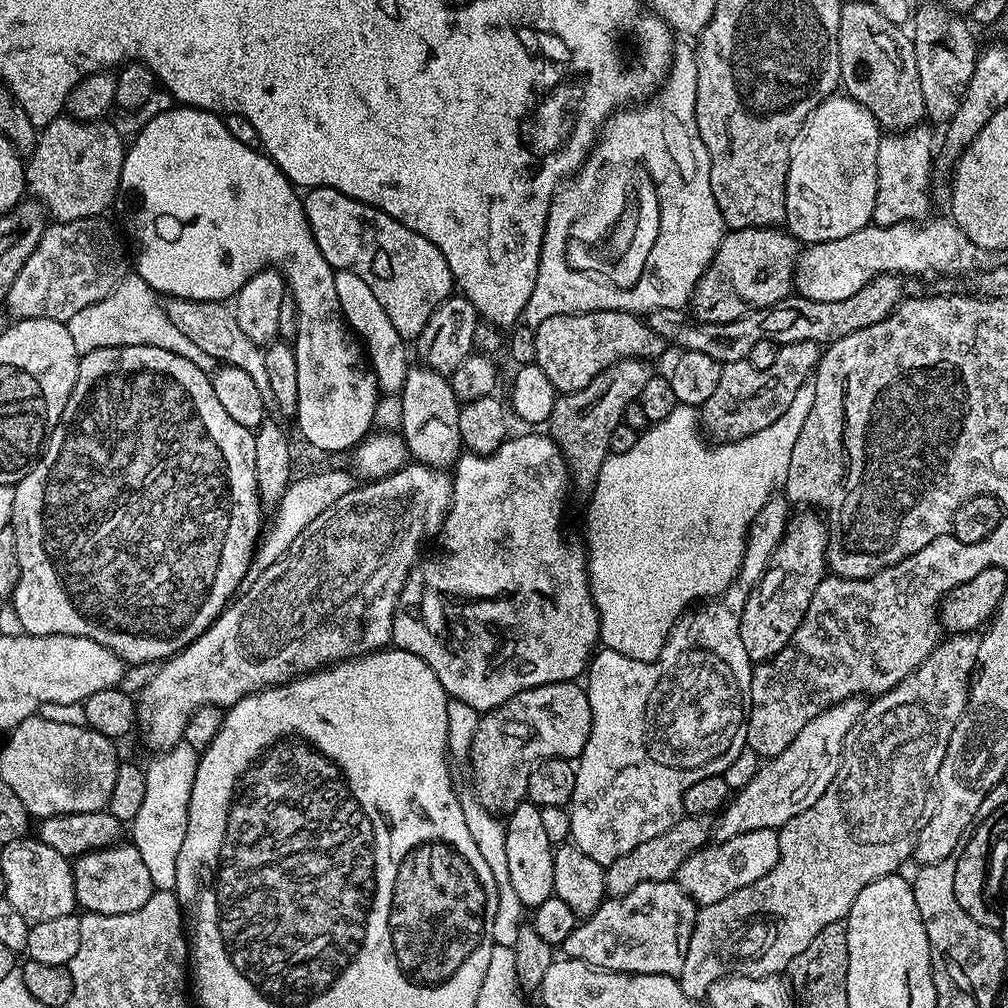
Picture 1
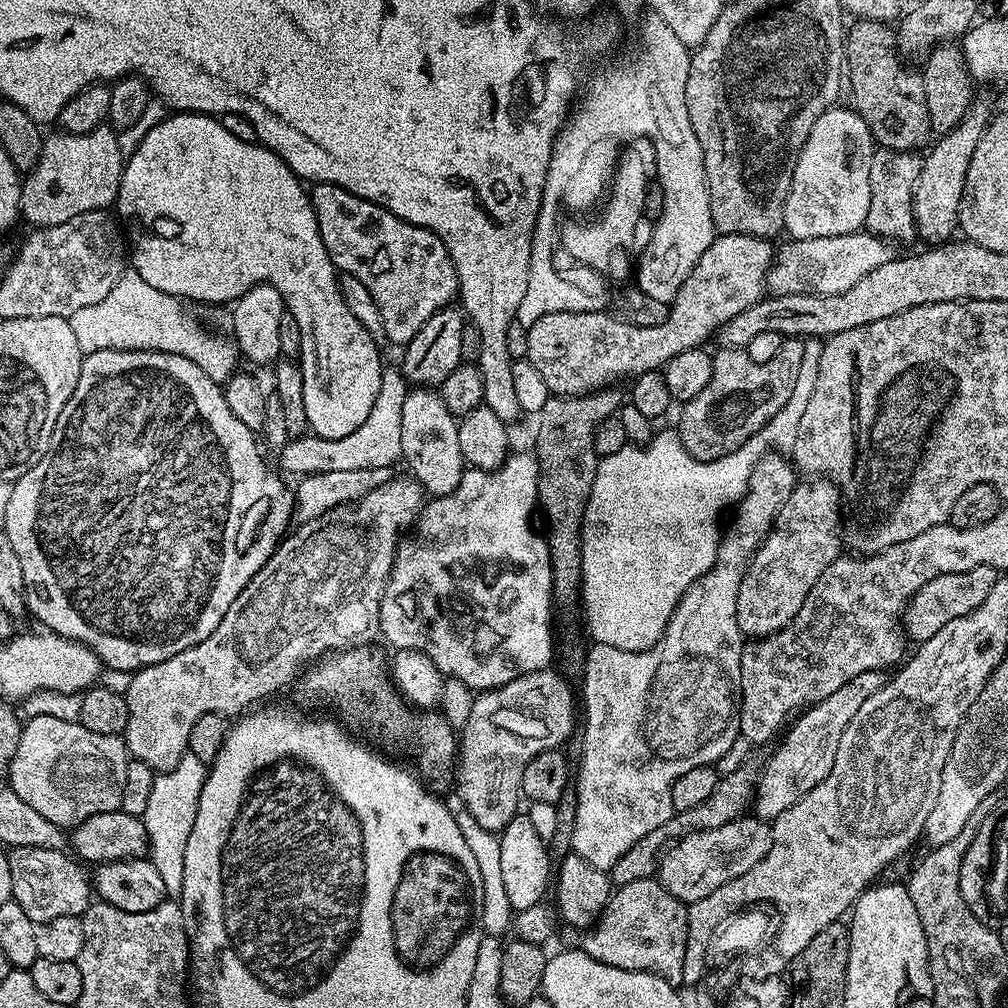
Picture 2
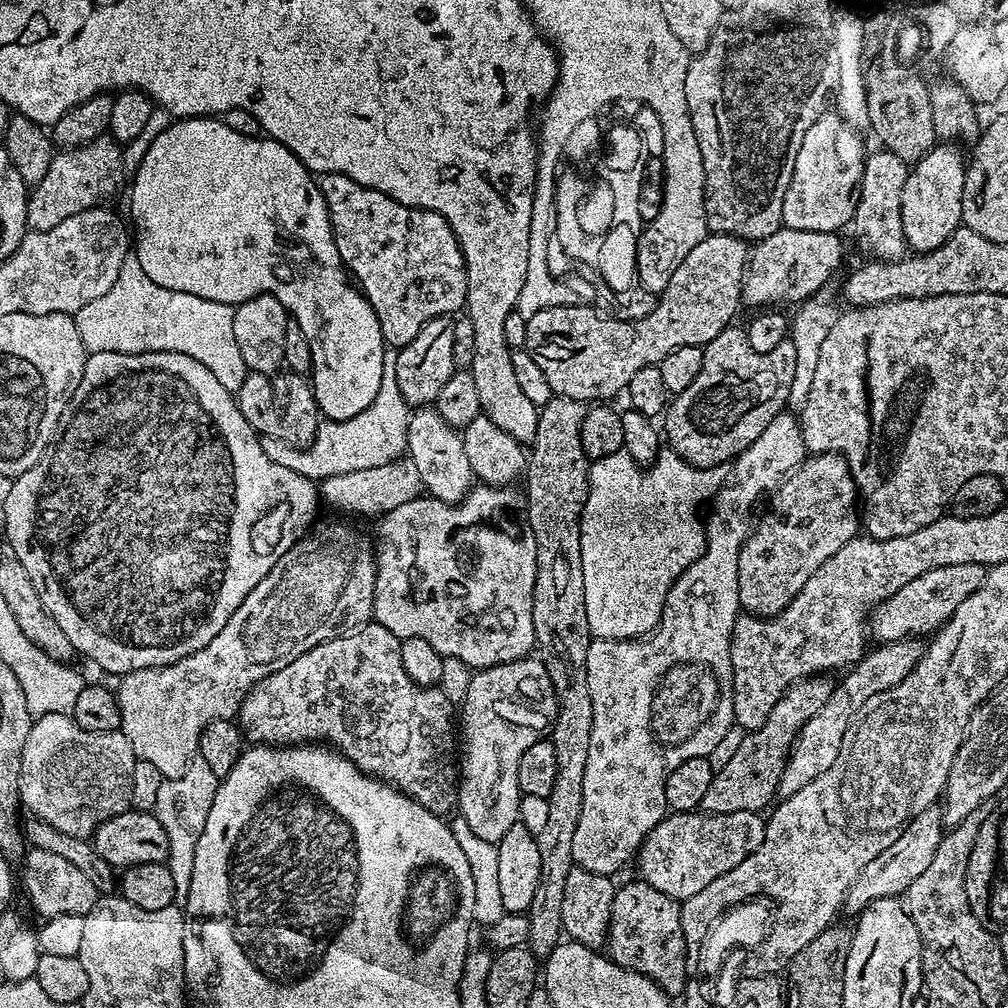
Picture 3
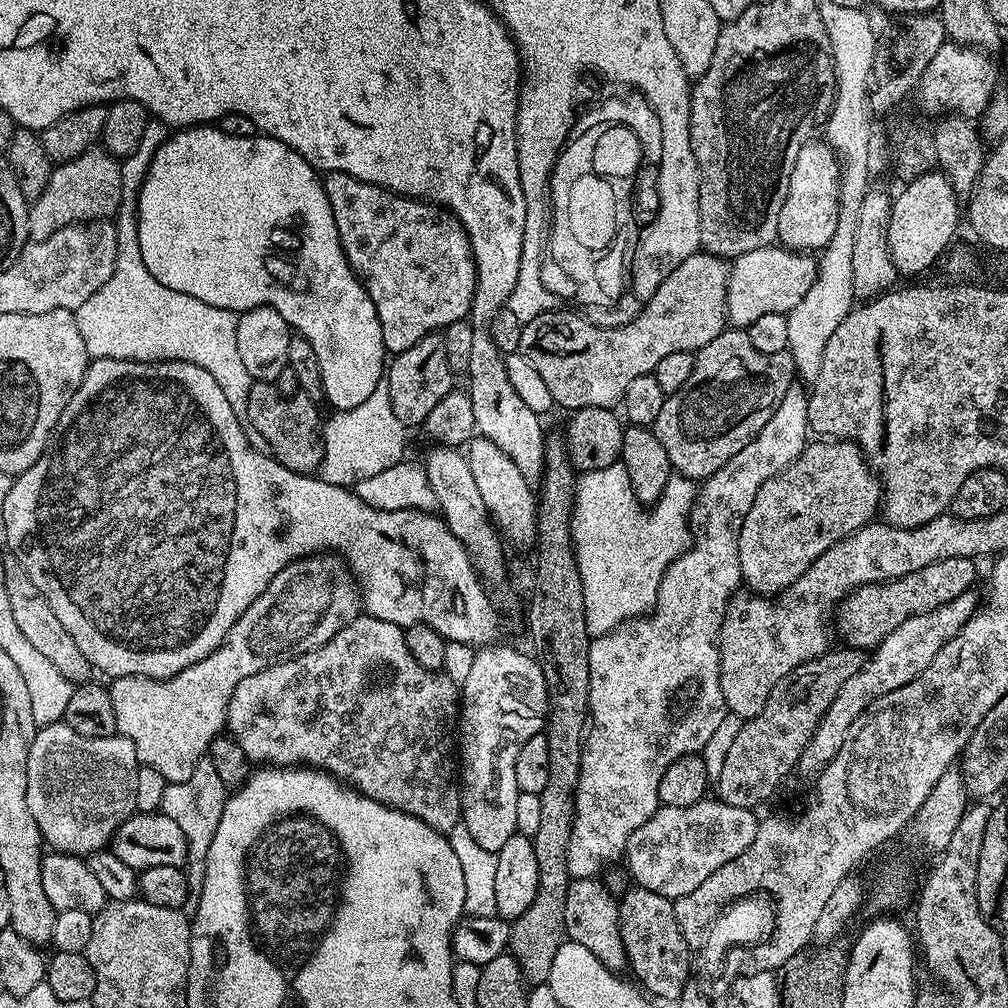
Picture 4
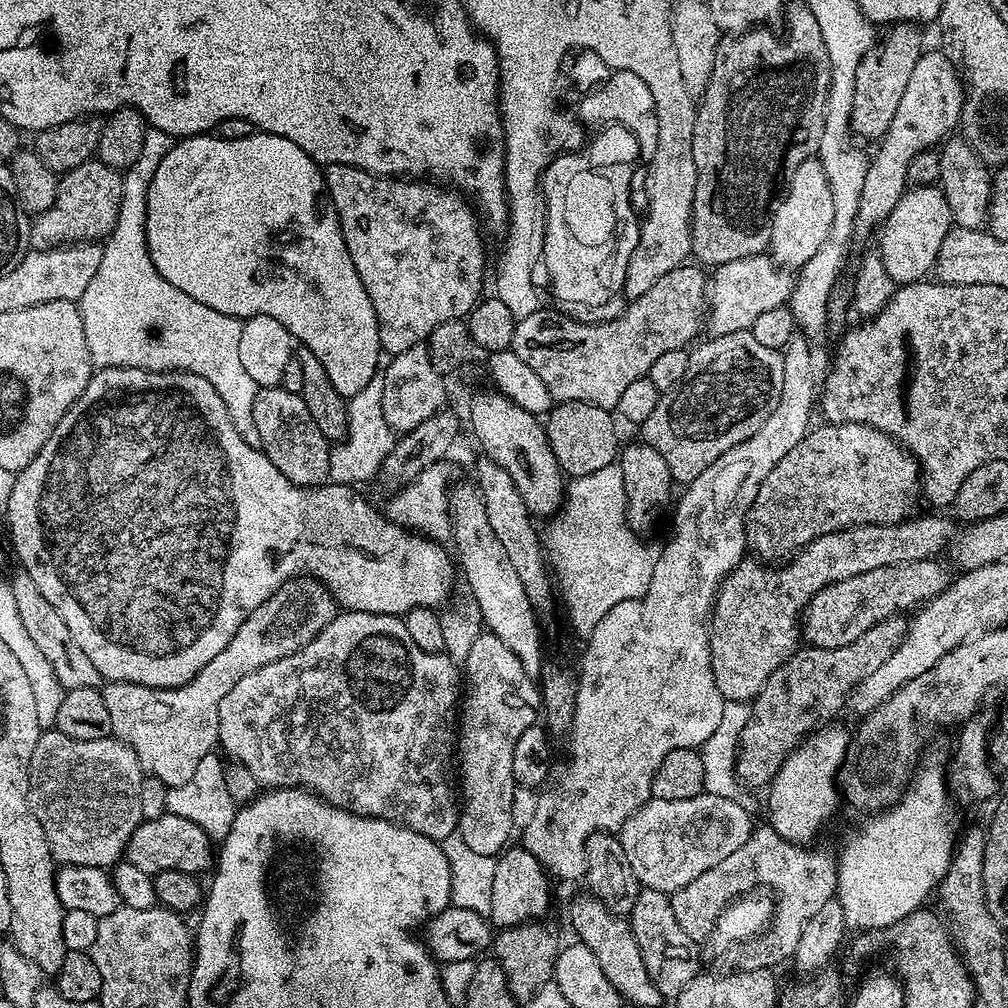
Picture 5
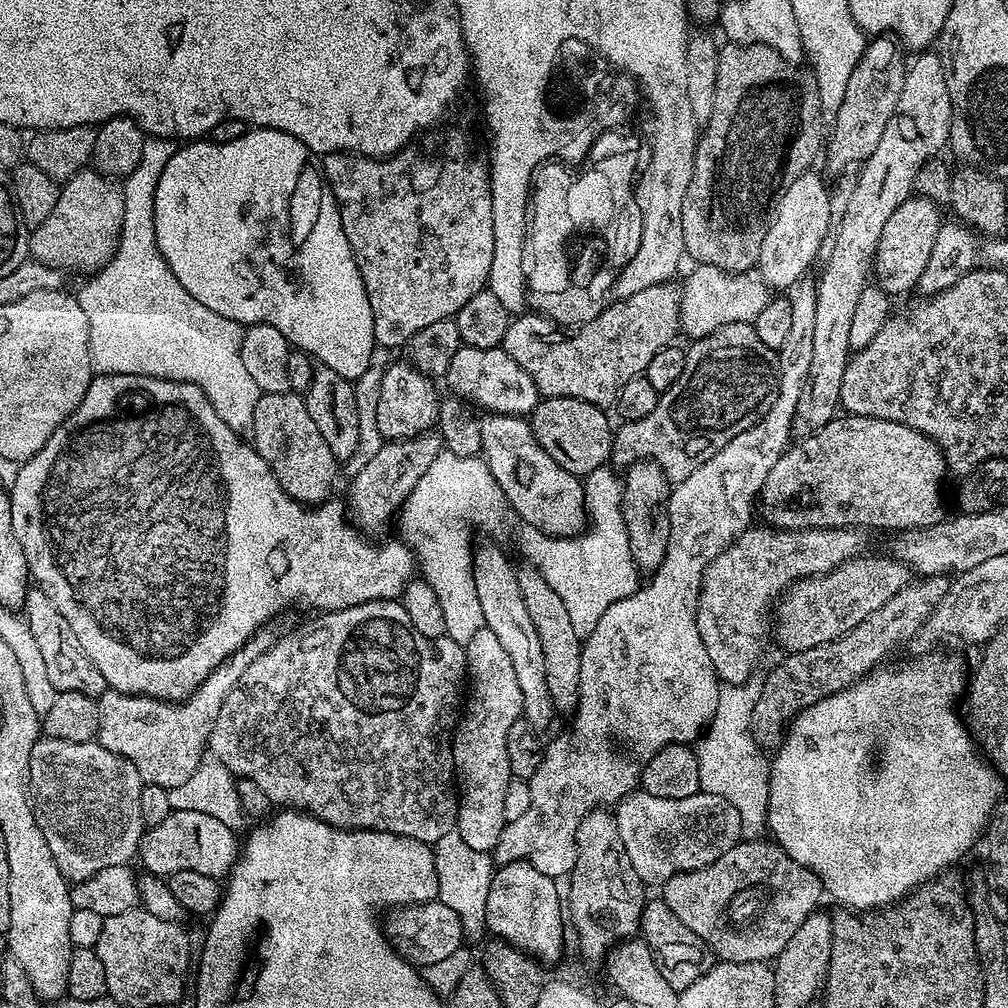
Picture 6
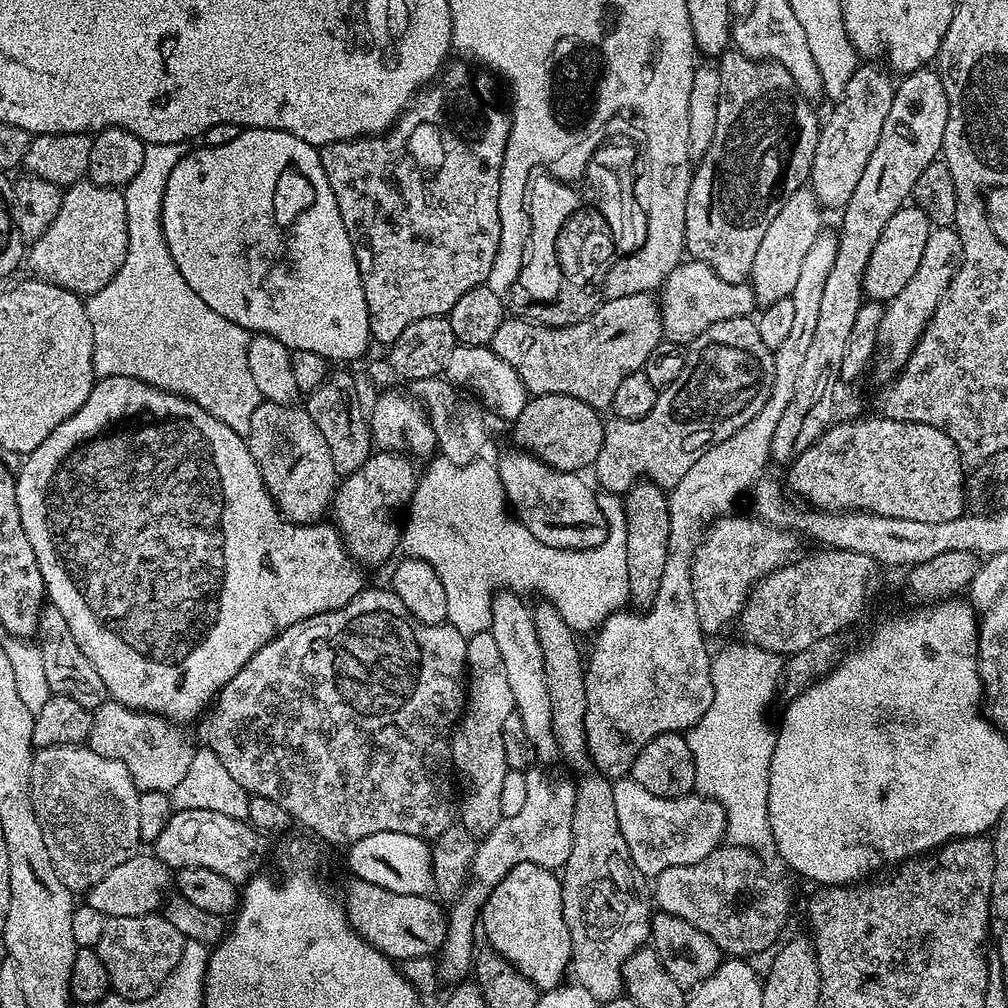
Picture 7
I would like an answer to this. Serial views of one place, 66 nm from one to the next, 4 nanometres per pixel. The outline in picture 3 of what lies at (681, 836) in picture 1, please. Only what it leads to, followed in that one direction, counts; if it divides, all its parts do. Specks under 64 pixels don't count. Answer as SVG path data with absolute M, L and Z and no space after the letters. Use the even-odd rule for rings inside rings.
M824 674L809 676L784 692L782 698L774 704L770 715L756 731L747 732L728 760L721 763L701 802L705 812L725 816L732 813L765 811L777 795L780 787L782 770L788 761L789 750L796 741L802 726L822 710L835 688L831 677Z

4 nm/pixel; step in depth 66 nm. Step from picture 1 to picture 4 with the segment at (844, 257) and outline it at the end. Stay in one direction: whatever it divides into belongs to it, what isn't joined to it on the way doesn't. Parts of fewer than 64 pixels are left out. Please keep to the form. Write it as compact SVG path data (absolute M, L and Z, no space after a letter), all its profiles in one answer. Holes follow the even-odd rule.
M769 246L735 257L728 277L728 320L736 330L746 330L762 314L788 313L798 306L816 277L818 260L804 250Z

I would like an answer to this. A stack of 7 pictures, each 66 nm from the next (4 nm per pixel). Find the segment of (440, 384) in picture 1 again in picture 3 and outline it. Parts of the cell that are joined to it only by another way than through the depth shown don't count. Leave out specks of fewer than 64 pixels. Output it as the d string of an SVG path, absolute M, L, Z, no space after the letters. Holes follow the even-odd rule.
M420 406L408 418L407 459L418 466L423 491L447 504L459 504L474 484L470 461L466 459L464 437L436 413L435 407Z

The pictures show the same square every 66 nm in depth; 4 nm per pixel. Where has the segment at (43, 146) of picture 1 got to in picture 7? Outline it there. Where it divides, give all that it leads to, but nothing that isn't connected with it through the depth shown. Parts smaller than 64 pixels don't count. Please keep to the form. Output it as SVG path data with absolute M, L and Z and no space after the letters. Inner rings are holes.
M87 178L67 185L63 194L58 218L42 238L31 241L26 264L36 271L33 273L39 279L87 298L102 290L118 274L122 262L126 262L126 202L121 189L103 188Z

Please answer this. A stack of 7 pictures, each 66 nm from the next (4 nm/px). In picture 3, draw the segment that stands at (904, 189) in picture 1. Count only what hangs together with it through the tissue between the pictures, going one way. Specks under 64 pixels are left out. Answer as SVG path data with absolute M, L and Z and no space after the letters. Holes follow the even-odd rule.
M883 150L869 155L864 162L864 173L860 179L854 229L860 235L860 244L869 252L869 257L884 262L889 258L900 258L909 251L902 234L902 192L908 181L909 165L894 154Z

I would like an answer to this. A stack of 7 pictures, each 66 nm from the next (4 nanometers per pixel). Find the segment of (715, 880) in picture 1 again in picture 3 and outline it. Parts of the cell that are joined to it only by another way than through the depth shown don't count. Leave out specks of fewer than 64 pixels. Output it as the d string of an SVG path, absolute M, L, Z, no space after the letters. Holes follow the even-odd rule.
M695 810L665 816L640 845L639 875L654 890L683 902L722 874L734 870L742 858L754 854L764 841L765 817L759 812L722 814Z

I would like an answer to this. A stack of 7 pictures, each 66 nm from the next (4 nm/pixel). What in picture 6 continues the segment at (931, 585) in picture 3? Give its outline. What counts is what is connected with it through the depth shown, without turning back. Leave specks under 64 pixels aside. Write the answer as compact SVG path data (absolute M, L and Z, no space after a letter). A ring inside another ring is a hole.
M861 554L853 560L846 561L842 566L830 570L821 576L808 576L789 586L779 597L774 608L774 640L784 647L785 653L809 650L810 647L820 646L822 643L834 642L842 638L848 631L858 626L864 618L879 610L898 590L902 590L910 581L910 569L901 560L891 555L867 556Z

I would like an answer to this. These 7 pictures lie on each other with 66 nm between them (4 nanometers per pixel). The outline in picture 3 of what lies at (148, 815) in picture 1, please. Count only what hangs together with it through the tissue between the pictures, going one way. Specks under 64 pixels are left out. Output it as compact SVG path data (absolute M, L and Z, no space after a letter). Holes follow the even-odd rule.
M198 754L188 763L186 774L173 780L165 780L162 790L158 790L158 802L154 815L166 830L168 839L168 859L170 874L174 874L176 904L183 906L190 894L190 874L194 874L194 848L206 826L206 814L210 814L210 802L214 802L218 777L210 770L208 763Z

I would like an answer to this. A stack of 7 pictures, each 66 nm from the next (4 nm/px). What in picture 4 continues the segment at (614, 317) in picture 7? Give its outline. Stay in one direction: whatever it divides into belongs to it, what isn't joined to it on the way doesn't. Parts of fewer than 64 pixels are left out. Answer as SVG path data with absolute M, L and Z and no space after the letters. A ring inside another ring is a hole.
M698 251L678 270L670 270L670 278L654 290L638 318L626 326L596 328L579 311L543 312L524 324L518 351L546 381L553 405L567 410L615 409L624 399L626 386L634 378L653 375L662 358L679 352L695 354L725 331L729 275L729 265L721 257Z

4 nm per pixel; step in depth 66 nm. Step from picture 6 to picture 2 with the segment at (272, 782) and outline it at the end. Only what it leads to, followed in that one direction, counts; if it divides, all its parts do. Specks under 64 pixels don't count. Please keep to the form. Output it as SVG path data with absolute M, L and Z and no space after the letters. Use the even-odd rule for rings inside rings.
M375 643L358 644L355 648L346 648L342 652L330 652L327 656L321 656L319 660L303 669L304 692L324 704L329 704L334 711L340 712L336 714L345 725L351 726L357 733L365 732L369 736L369 741L377 740L372 742L379 745L385 753L409 752L410 755L417 756L415 771L431 791L444 794L444 791L448 787L451 789L454 784L454 765L458 760L457 729L451 728L447 718L439 711L420 711L409 705L390 675L389 657L384 657L383 650L376 647Z

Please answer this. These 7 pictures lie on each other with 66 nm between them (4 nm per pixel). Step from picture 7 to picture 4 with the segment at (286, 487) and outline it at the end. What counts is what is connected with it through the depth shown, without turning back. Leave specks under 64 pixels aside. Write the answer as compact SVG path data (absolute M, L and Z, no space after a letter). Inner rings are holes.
M256 382L253 383L250 390L250 398L248 399L247 423L254 426L254 430L258 430L258 434L262 434L262 438L266 438L266 442L271 448L271 455L282 466L286 466L295 472L303 472L312 474L319 469L323 458L323 438L321 436L322 417L316 413L316 408L311 399L308 398L291 398L288 399L280 396L279 390L275 383L272 382Z

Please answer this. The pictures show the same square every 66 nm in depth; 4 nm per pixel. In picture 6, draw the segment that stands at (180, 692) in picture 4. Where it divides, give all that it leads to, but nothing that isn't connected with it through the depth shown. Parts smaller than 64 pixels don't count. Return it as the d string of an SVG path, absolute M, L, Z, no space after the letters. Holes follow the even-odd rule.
M268 626L256 629L255 634L233 656L223 660L202 686L183 702L155 700L153 696L131 696L111 690L102 693L96 700L100 711L96 740L106 750L129 760L144 784L166 789L182 786L182 782L198 770L198 762L206 754L208 739L226 694L230 694L242 674L250 670L250 662L272 648L274 635L270 629Z

